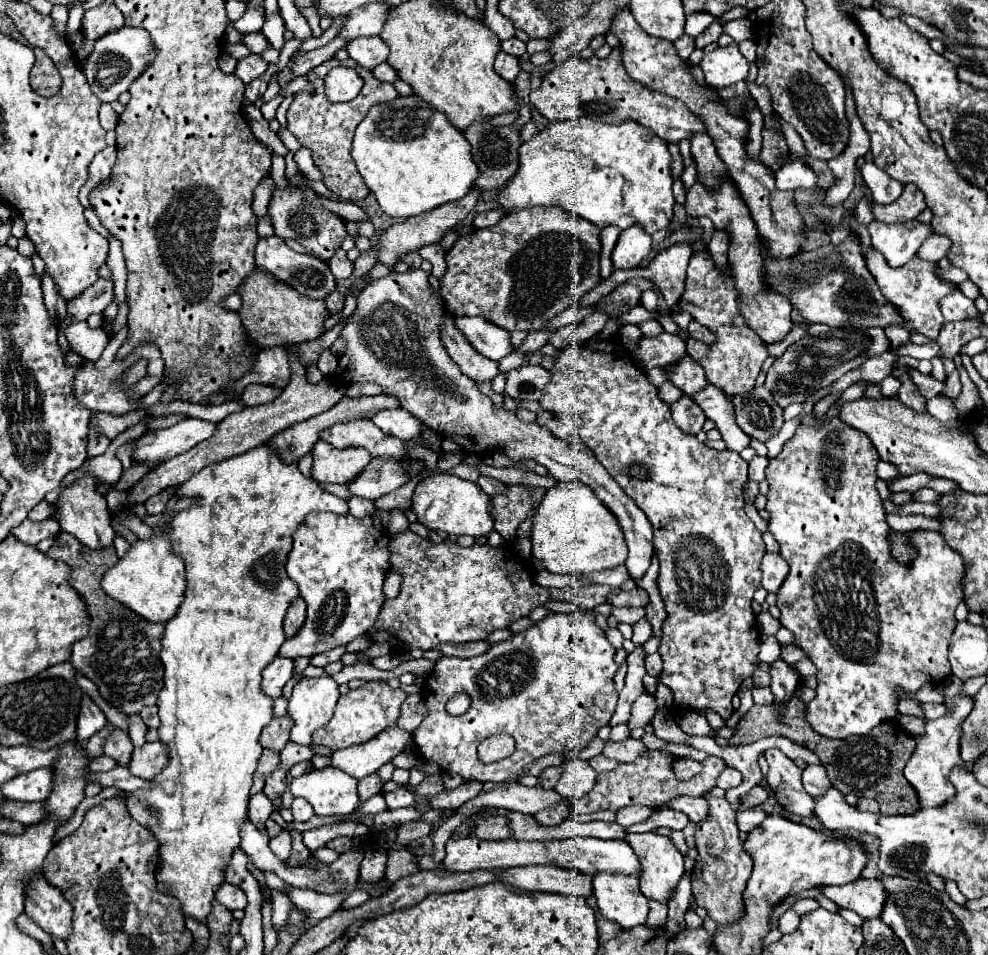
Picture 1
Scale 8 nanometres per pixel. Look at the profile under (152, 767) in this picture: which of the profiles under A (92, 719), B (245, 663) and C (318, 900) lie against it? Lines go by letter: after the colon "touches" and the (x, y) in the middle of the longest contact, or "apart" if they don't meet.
A: apart
B: touches (167, 757)
C: apart

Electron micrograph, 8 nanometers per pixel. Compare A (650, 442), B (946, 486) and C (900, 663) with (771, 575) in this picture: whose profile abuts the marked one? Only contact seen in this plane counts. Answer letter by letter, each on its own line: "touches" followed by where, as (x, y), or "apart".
A: touches (761, 569)
B: apart
C: touches (787, 573)

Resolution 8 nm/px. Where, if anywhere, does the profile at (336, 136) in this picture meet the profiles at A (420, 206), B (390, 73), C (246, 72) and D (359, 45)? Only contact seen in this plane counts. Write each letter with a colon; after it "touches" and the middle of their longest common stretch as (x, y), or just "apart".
A: touches (352, 140)
B: touches (380, 80)
C: apart
D: touches (359, 64)

